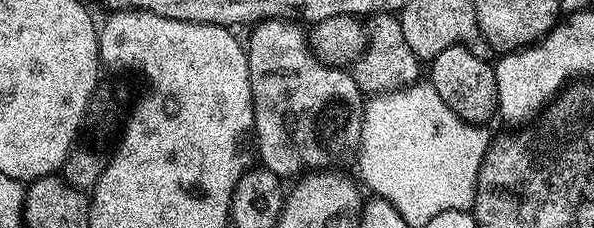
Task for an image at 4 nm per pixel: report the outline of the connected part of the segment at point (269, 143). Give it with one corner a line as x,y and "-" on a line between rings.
263,18
253,23
251,30
254,31
251,32
250,39
245,39
244,42
254,101
252,134
255,139
258,137
261,165
283,180
290,180
307,172
337,171
349,158
351,161
357,155
358,148
362,145
364,95
361,88
349,69
325,66
311,50
307,31
302,31
301,28
303,29
294,20

